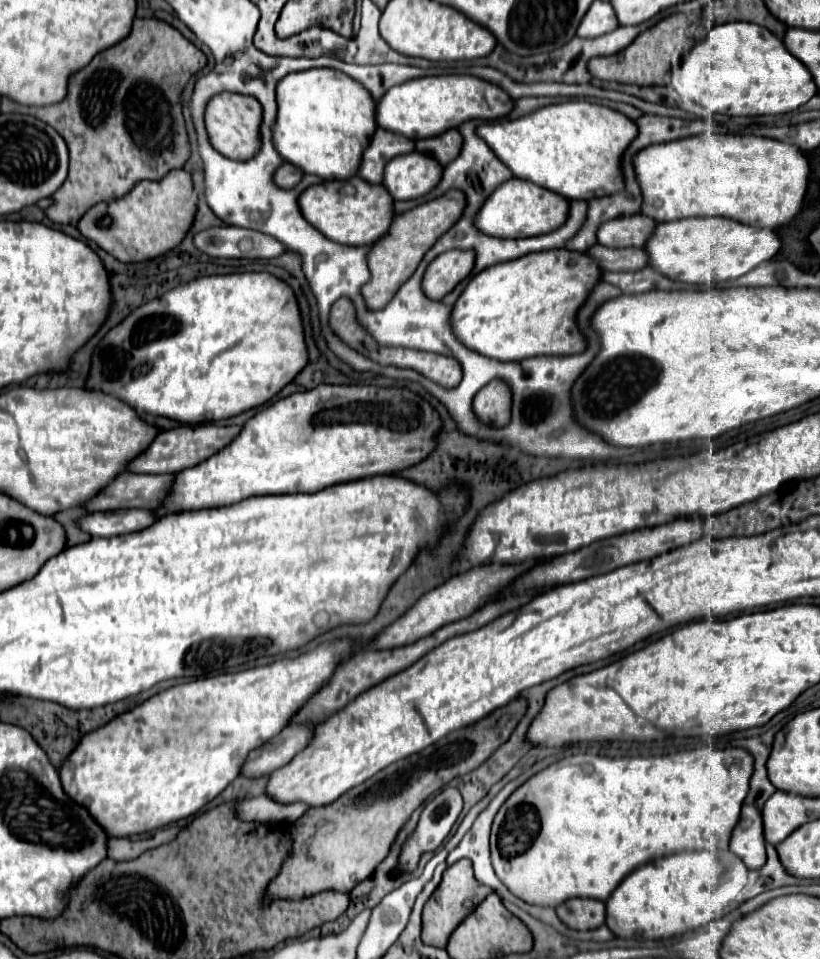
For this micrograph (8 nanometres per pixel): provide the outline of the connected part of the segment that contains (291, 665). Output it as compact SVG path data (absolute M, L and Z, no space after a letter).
M346 639L332 641L296 659L280 659L264 667L174 685L132 711L116 715L104 727L82 735L78 747L74 747L58 771L62 789L66 789L72 801L86 807L110 837L138 835L188 819L238 777L244 759L252 749L258 749L278 735L308 697L328 683L350 645L352 643Z

